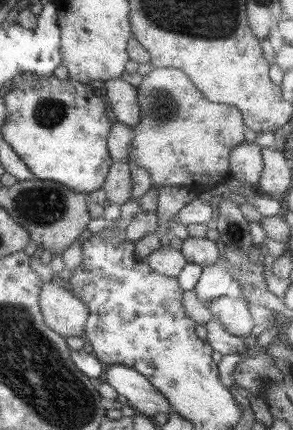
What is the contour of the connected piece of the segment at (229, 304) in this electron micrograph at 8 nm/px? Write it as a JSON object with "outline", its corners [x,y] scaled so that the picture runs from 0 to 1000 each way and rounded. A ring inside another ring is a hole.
{"outline":[[[792,681],[713,705],[710,719],[730,735],[751,740],[782,774],[829,786],[870,760],[843,707],[823,684]]]}

